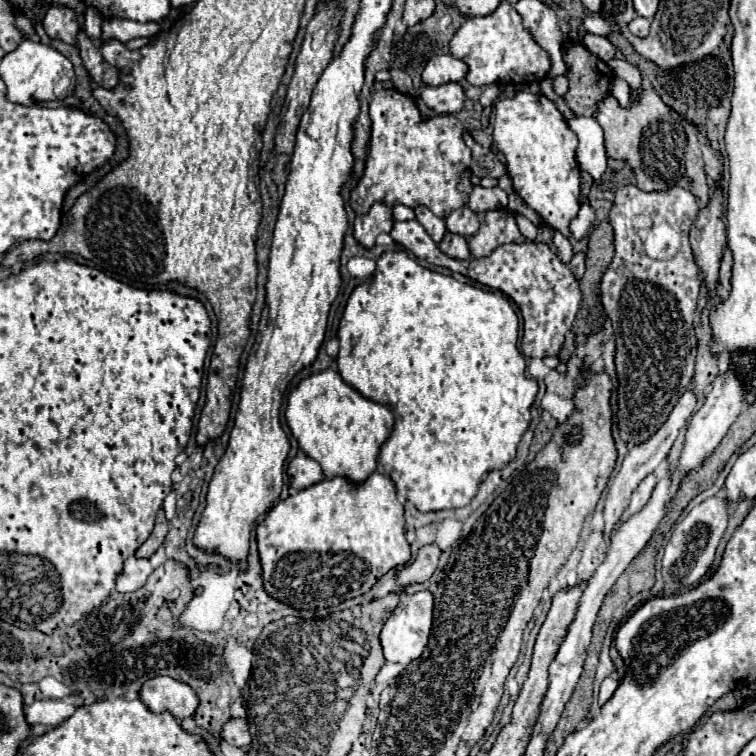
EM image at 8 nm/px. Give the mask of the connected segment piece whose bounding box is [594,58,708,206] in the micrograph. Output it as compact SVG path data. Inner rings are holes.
M610 60L608 66L614 70L614 74L622 80L626 80L630 84L630 88L638 90L638 100L630 104L630 108L622 108L618 104L618 100L614 96L606 96L604 100L600 100L598 110L594 112L594 118L598 120L598 124L604 130L604 140L606 140L606 154L614 160L622 160L630 166L632 176L634 176L634 184L636 188L640 188L642 192L664 192L664 188L672 188L674 182L676 186L688 188L696 200L698 206L706 206L708 204L708 184L706 184L706 172L704 172L704 160L702 160L702 144L698 140L698 130L692 122L684 120L684 116L680 116L678 112L674 112L672 108L668 108L660 96L654 92L654 88L650 84L644 82L640 70L636 66L632 66L626 60Z

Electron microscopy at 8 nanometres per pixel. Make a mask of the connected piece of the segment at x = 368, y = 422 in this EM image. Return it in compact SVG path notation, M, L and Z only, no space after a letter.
M328 368L302 378L290 392L286 422L298 446L322 466L326 478L346 476L352 482L364 482L376 470L378 450L392 432L394 416L390 408L364 398L336 370Z

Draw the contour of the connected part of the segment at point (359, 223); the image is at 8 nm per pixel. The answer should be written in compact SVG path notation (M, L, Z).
M376 202L376 204L372 204L372 208L366 214L356 216L354 238L364 248L372 248L374 242L376 242L376 236L382 234L382 232L390 232L392 226L394 226L392 208L386 206L384 202Z

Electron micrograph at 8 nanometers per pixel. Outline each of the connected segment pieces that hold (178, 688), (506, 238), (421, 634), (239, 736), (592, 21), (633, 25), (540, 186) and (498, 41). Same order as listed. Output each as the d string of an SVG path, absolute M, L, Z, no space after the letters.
M158 676L148 680L140 690L142 702L152 712L170 712L176 720L192 718L198 708L198 696L184 682L170 676Z
M500 208L486 212L480 230L468 240L468 248L474 258L482 258L488 256L494 248L510 242L520 244L524 242L524 236L514 222L514 212L508 208Z
M422 590L416 594L402 594L400 604L394 608L394 612L390 614L390 618L386 620L380 632L384 658L388 662L398 662L406 666L422 654L422 650L428 644L428 636L432 628L432 610L434 610L434 598L428 590Z
M236 718L236 720L228 720L224 726L222 726L222 734L220 738L232 746L238 746L238 748L246 748L250 744L250 732L248 732L248 724L244 718Z
M587 15L580 25L581 35L592 33L600 36L607 36L610 30L620 30L618 26L610 26L600 15Z
M636 16L630 24L628 24L628 28L630 28L630 32L634 34L634 36L648 36L648 32L650 32L650 22L648 20L644 20L642 16Z
M516 92L512 98L498 98L494 104L494 150L506 158L506 172L512 178L514 192L548 224L548 228L570 236L568 224L578 216L580 210L580 166L576 162L576 134L568 128L566 118L560 114L556 104L544 94Z
M500 2L488 16L466 18L450 42L450 54L468 64L466 80L472 86L488 86L500 80L514 84L540 82L552 66L548 52L536 44L534 36L522 26L520 14L508 2Z

